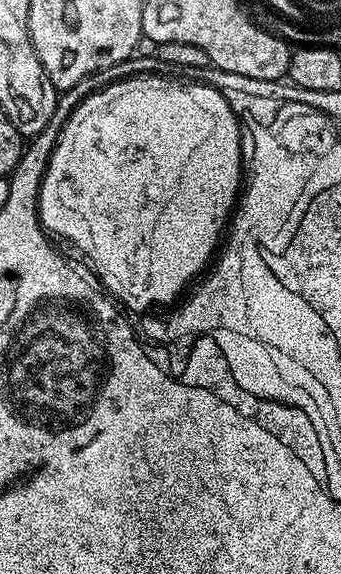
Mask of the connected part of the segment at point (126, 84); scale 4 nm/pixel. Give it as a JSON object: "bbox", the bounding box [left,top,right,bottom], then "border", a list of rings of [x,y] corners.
{"bbox":[40,77,241,308],"border":[[[175,77],[124,78],[121,82],[111,82],[104,89],[96,91],[64,123],[56,147],[52,149],[52,159],[48,161],[48,170],[44,174],[44,183],[40,189],[40,222],[48,222],[48,226],[52,226],[57,238],[67,240],[69,243],[72,241],[71,245],[84,254],[93,274],[106,280],[108,286],[116,290],[116,294],[120,294],[128,304],[140,308],[150,302],[170,298],[190,274],[205,269],[213,261],[218,250],[216,241],[219,240],[220,233],[222,235],[225,233],[226,223],[237,205],[241,190],[240,124],[236,120],[236,113],[221,96],[219,90],[197,82],[177,80]]]}

